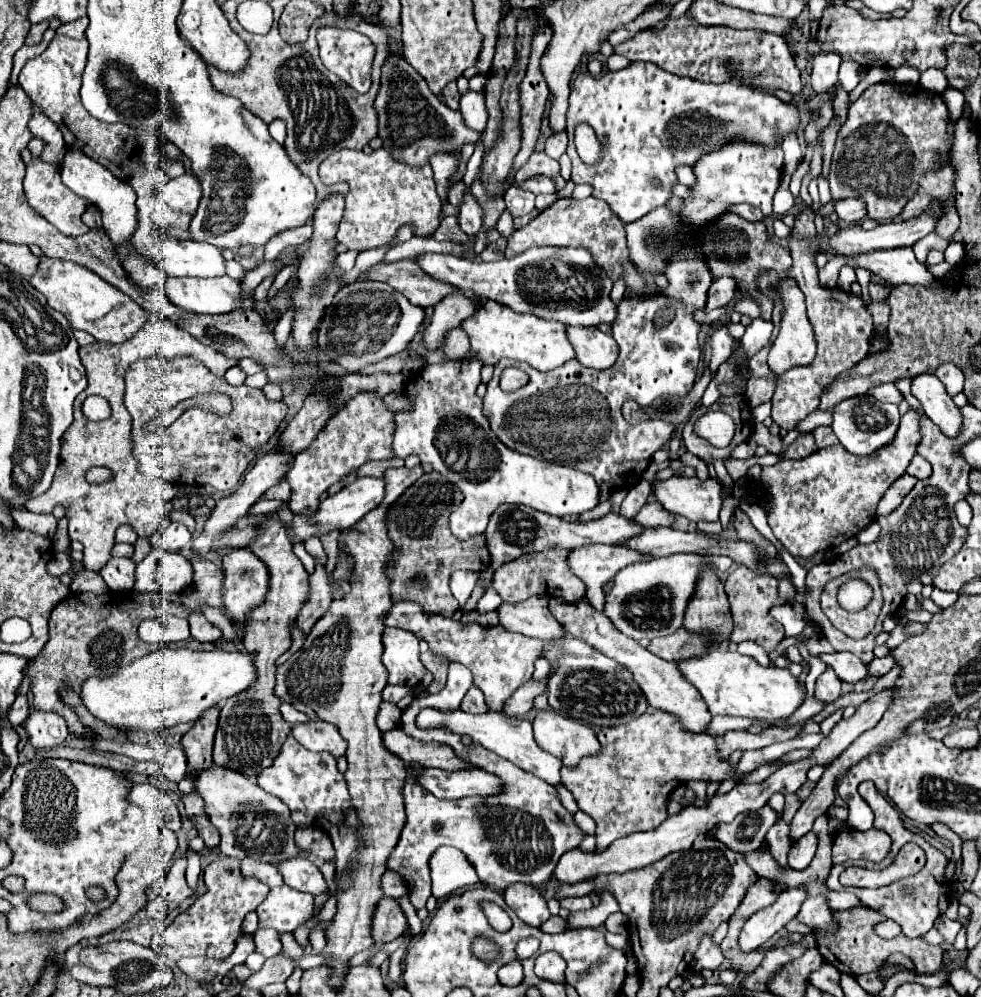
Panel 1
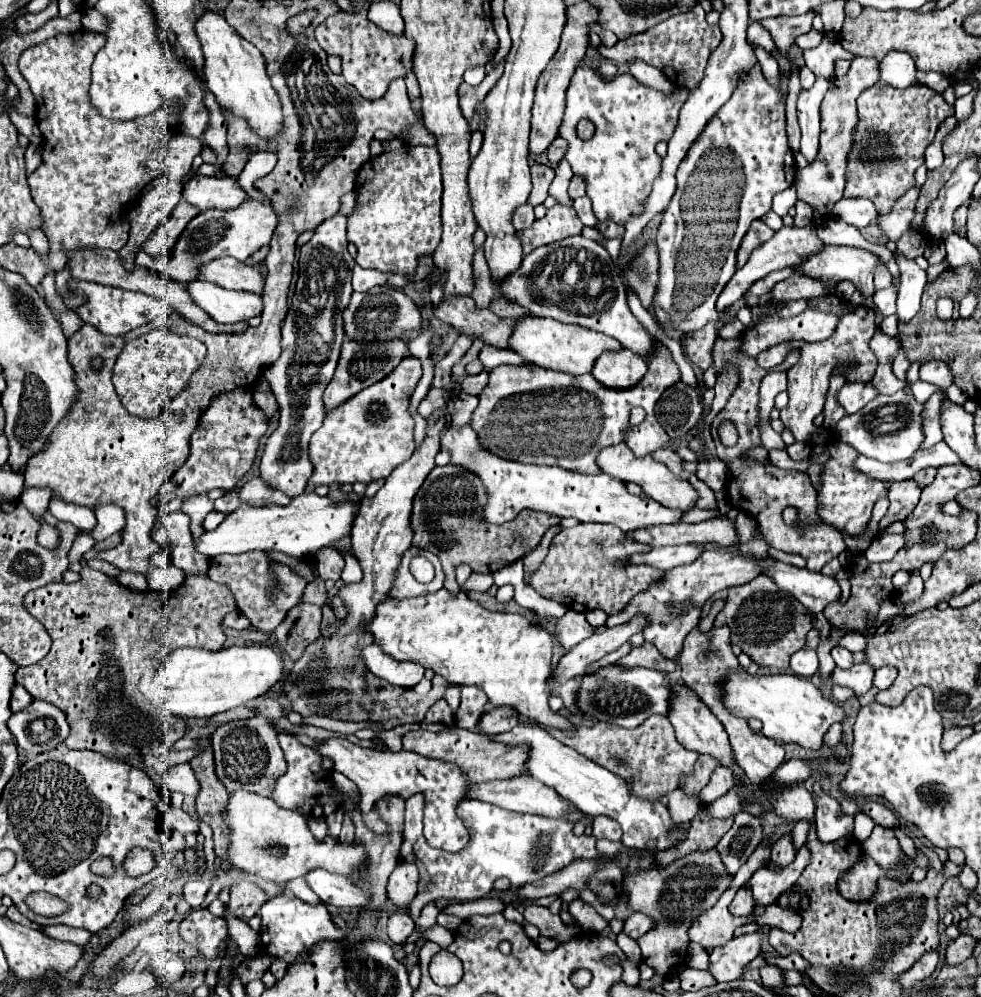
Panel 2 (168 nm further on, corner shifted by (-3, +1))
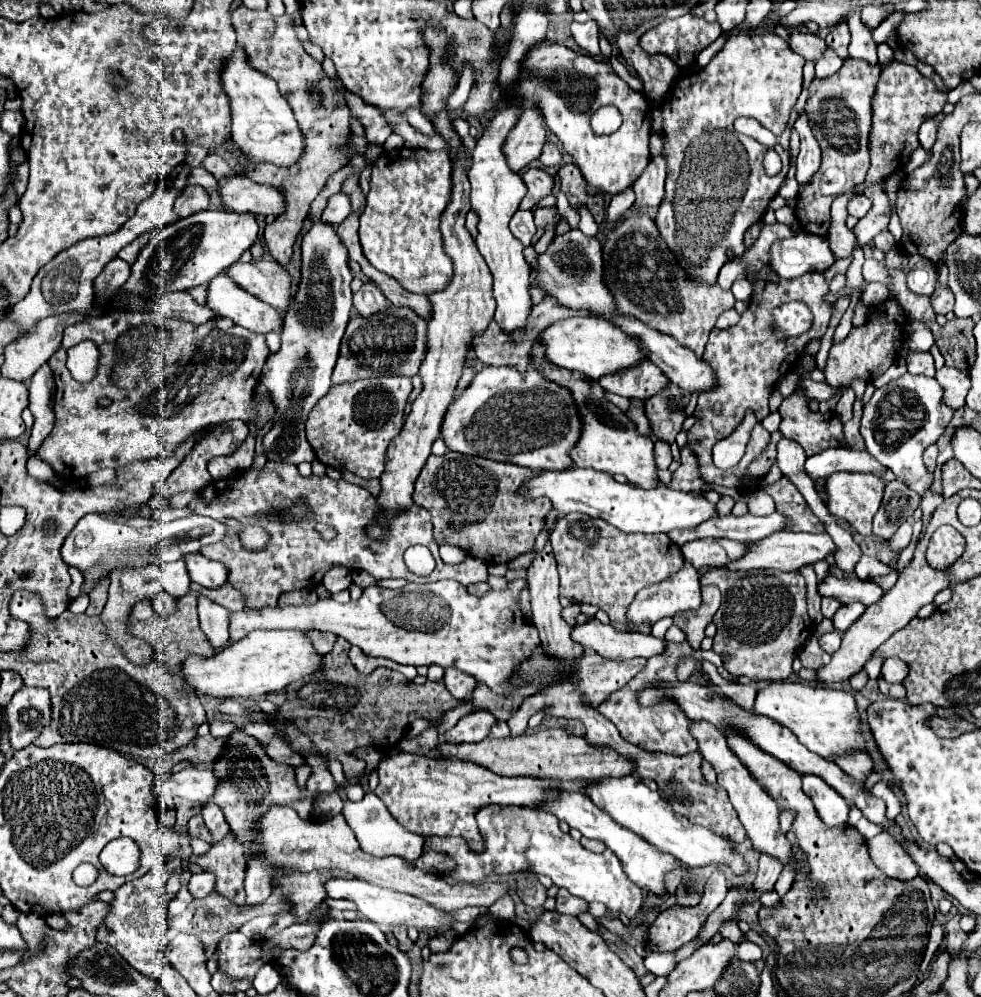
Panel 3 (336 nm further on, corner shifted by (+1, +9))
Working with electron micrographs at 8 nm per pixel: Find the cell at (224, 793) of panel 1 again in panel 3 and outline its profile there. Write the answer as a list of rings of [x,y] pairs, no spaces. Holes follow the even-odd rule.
[[[270,807],[264,819],[258,823],[258,843],[262,845],[262,853],[248,855],[248,867],[246,867],[246,905],[256,907],[262,905],[270,893],[274,871],[312,871],[312,869],[342,869],[350,873],[356,879],[368,881],[378,887],[404,891],[414,897],[426,899],[428,903],[434,903],[434,907],[442,907],[444,911],[462,909],[468,905],[476,907],[490,907],[498,897],[508,893],[506,885],[502,883],[452,883],[444,877],[438,877],[434,873],[424,873],[414,865],[406,865],[404,859],[398,857],[386,857],[386,859],[374,859],[372,855],[366,855],[356,839],[350,827],[346,827],[346,821],[342,815],[332,817],[324,823],[304,821],[296,815],[290,807]]]

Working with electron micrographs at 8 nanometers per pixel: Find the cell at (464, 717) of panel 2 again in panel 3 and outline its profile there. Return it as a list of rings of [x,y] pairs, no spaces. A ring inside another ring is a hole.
[[[450,667],[450,669],[444,671],[444,685],[446,685],[446,689],[448,689],[454,697],[462,699],[468,691],[472,691],[472,689],[476,687],[476,681],[474,681],[470,675],[466,675],[466,673]]]

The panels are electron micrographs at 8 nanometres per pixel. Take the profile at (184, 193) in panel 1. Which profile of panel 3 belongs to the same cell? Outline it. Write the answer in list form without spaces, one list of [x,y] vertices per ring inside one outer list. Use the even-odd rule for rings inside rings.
[[[230,177],[218,181],[218,193],[222,203],[236,213],[278,217],[286,211],[286,201],[278,189],[254,183],[248,177]]]

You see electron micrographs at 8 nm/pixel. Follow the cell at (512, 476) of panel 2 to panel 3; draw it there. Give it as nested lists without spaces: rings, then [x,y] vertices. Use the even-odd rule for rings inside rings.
[[[566,469],[566,471],[542,471],[530,479],[520,491],[526,497],[548,497],[562,515],[580,511],[592,517],[600,517],[624,533],[670,533],[674,529],[692,529],[700,523],[718,517],[716,505],[704,495],[670,491],[660,485],[654,489],[642,489],[630,483],[616,483],[612,475],[590,469]]]

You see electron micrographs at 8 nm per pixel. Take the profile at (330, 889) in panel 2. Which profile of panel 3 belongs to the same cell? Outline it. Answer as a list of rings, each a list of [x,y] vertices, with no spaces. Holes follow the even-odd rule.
[[[330,879],[326,883],[326,893],[330,899],[350,899],[358,905],[358,911],[370,919],[372,923],[378,923],[383,932],[392,932],[393,927],[416,927],[419,931],[419,939],[416,942],[423,948],[428,940],[441,933],[447,925],[452,925],[456,921],[464,921],[464,923],[474,923],[478,919],[478,915],[484,913],[482,907],[464,907],[458,911],[442,911],[436,909],[434,905],[408,895],[408,893],[400,893],[400,891],[392,891],[392,889],[382,889],[378,885],[366,883],[366,881],[358,881],[358,879]]]

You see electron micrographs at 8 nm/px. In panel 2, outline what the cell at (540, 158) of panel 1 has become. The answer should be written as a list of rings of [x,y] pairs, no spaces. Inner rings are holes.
[[[532,165],[532,191],[528,201],[536,207],[540,203],[544,203],[544,199],[548,197],[548,187],[554,179],[554,169],[550,165]]]

